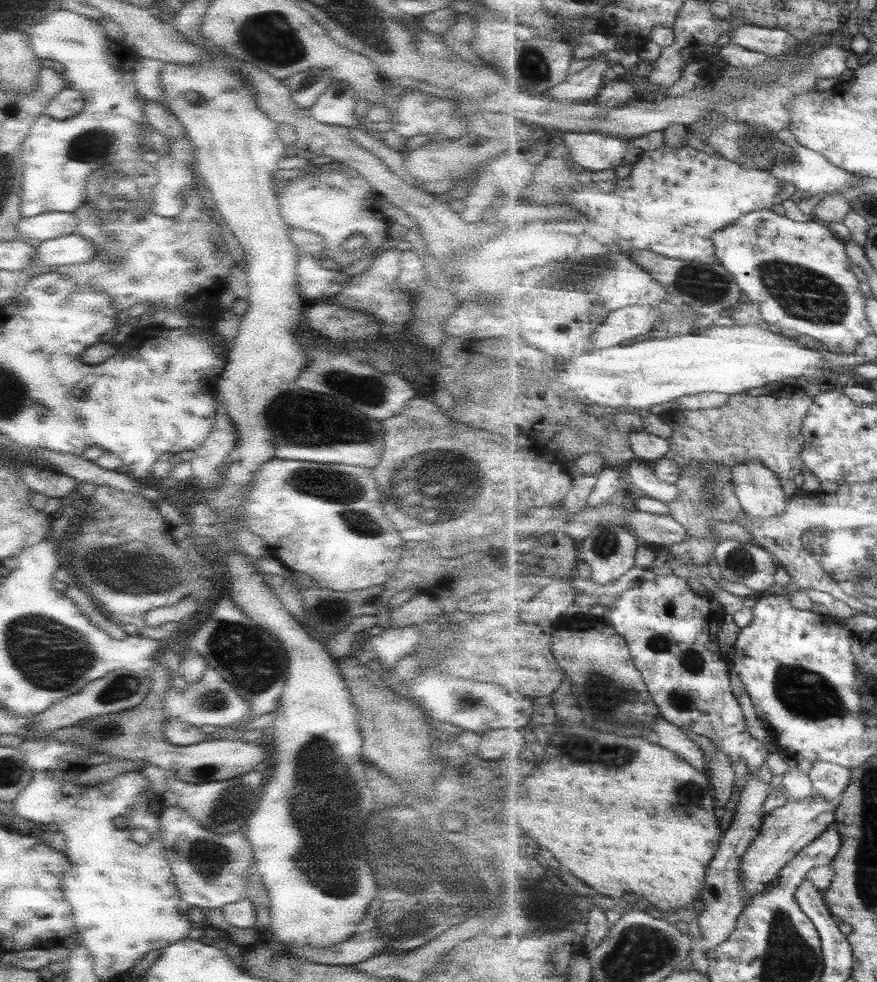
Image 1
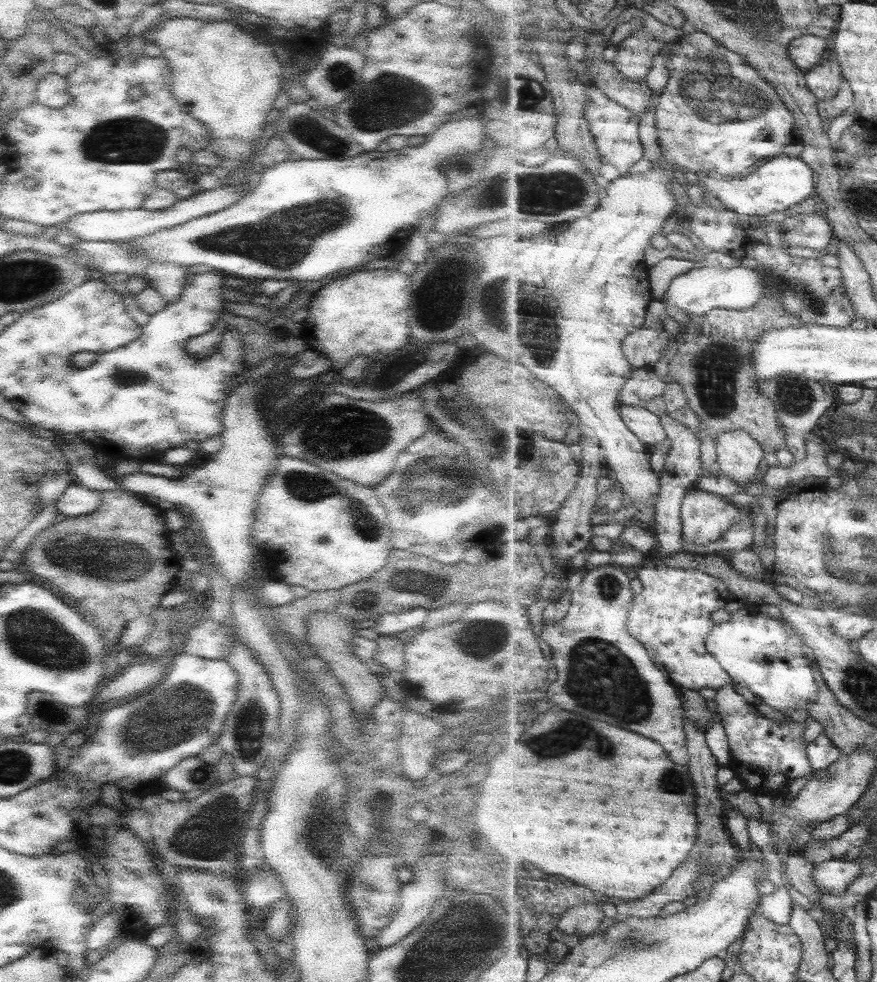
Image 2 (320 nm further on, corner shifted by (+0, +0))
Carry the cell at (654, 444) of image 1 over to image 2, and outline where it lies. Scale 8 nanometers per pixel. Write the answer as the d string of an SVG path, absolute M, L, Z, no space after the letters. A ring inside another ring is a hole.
M621 404L620 413L625 424L647 446L654 446L668 439L662 418L658 414L651 412L647 407L632 407Z

